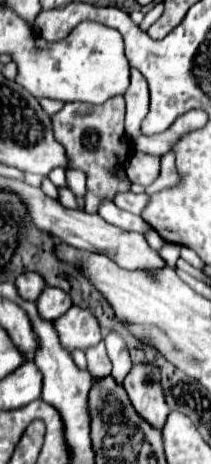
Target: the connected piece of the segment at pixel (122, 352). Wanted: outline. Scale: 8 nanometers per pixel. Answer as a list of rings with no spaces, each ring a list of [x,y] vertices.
[[[116,330],[108,332],[108,336],[104,338],[104,342],[106,342],[108,356],[110,356],[112,364],[114,364],[112,376],[114,376],[116,382],[122,384],[124,376],[128,374],[128,368],[132,366],[132,358],[130,358],[130,352],[128,352],[128,348],[126,348],[126,342],[122,340],[122,336],[120,336]]]

